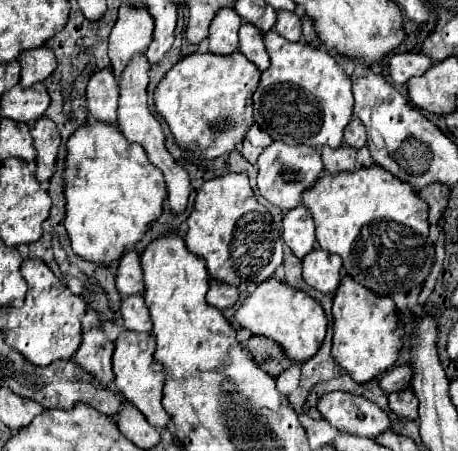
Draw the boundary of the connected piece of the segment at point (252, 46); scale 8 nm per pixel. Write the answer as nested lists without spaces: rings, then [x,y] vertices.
[[[243,24],[239,30],[239,52],[245,54],[261,72],[269,68],[269,56],[263,44],[263,34],[253,24]]]

